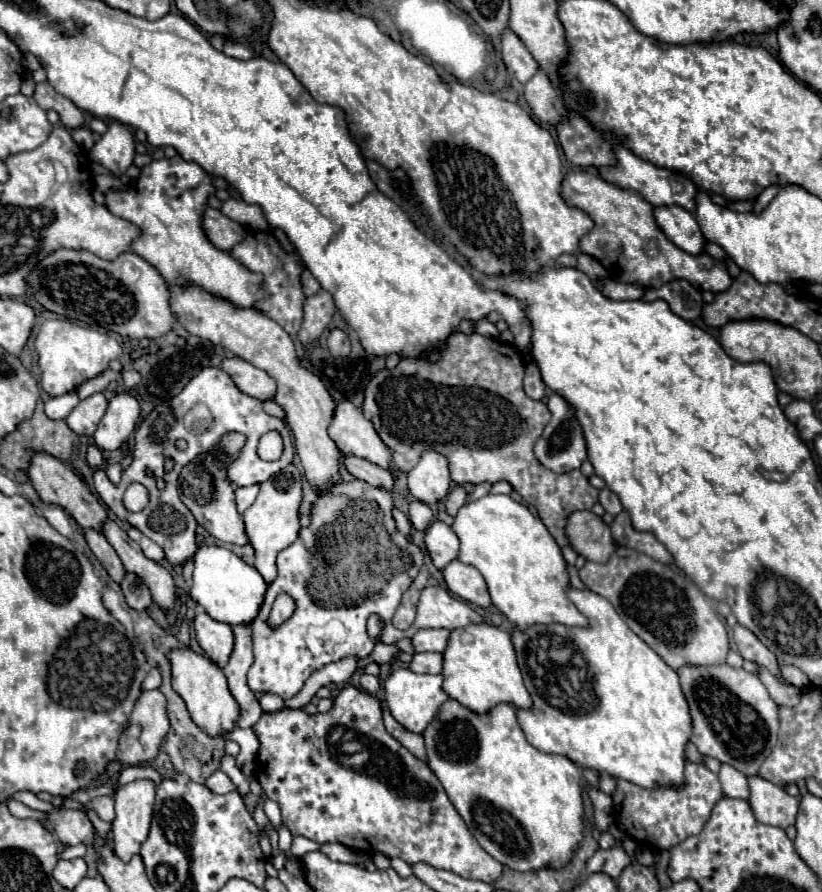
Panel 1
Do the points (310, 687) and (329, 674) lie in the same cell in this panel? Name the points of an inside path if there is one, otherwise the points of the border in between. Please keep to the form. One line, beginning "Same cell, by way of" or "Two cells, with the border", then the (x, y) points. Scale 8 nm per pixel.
Same cell, by way of (319, 678)

